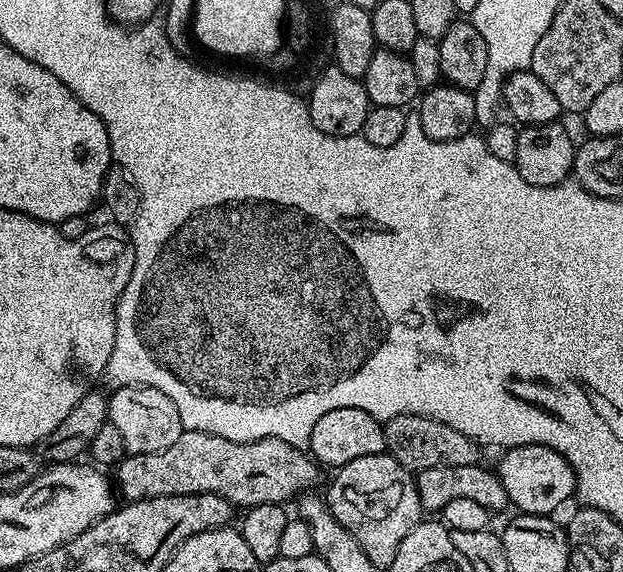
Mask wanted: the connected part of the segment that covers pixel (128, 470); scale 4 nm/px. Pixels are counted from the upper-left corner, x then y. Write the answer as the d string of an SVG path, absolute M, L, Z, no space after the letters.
M186 429L167 451L122 457L115 472L116 492L120 496L122 493L126 502L210 493L227 499L235 507L248 507L292 502L314 488L319 466L308 452L296 449L291 443L283 443L283 439L228 441L219 435Z

